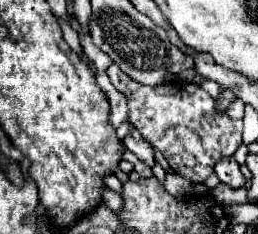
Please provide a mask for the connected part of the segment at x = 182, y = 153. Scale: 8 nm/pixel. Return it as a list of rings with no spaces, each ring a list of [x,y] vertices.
[[[110,65],[106,73],[112,85],[128,99],[128,119],[132,125],[156,151],[166,157],[168,165],[180,177],[192,183],[202,183],[209,176],[208,172],[214,171],[220,157],[233,156],[240,147],[242,121],[230,119],[228,115],[216,111],[214,99],[204,89],[198,89],[198,85],[190,81],[176,81],[158,87],[146,87],[134,83],[134,79],[114,65]]]

